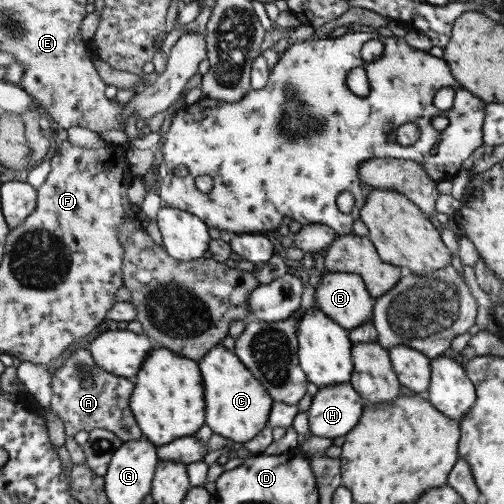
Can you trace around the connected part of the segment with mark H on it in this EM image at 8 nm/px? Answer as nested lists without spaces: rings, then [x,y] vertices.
[[[348,384],[318,388],[306,410],[309,433],[319,438],[345,436],[359,420],[362,398]]]

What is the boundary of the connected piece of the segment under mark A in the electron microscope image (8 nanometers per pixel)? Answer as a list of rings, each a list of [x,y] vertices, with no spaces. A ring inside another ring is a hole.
[[[78,348],[65,356],[59,367],[52,369],[50,388],[53,395],[48,407],[63,422],[66,438],[73,438],[77,432],[89,432],[93,428],[103,428],[112,432],[122,441],[139,440],[140,428],[129,410],[129,397],[133,391],[133,382],[127,382],[123,376],[115,376],[95,366],[91,352]]]

